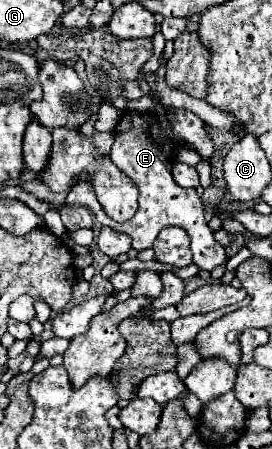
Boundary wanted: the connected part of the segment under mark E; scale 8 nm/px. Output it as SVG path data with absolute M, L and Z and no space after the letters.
M127 109L127 111L123 111L123 117L119 119L113 135L115 135L115 143L111 147L111 161L139 189L139 209L137 209L135 217L131 217L125 223L117 223L111 217L107 217L107 213L103 211L101 203L97 201L95 193L91 191L91 187L87 183L79 183L77 189L71 189L65 203L67 205L87 207L89 211L95 213L95 217L97 217L97 221L101 225L107 225L107 227L111 227L115 231L127 233L133 239L133 249L137 249L137 251L149 249L153 245L153 241L157 239L161 229L165 229L169 225L177 225L177 227L181 227L181 229L185 229L189 233L191 251L193 251L193 263L197 263L199 269L211 271L211 269L223 265L227 261L227 253L225 253L225 247L215 241L213 231L205 223L201 197L197 195L195 189L183 189L183 187L175 185L175 181L171 177L175 141L163 135L163 131L159 129L157 117L153 113L139 113L139 111Z

